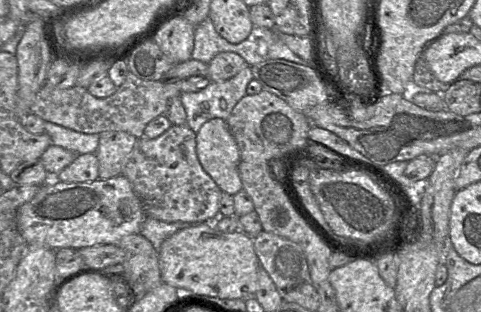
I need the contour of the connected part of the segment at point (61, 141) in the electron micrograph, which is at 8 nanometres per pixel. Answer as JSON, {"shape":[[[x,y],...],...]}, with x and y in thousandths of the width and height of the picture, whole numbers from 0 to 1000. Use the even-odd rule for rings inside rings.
{"shape":[[[98,388],[91,410],[94,426],[106,439],[108,465],[158,494],[198,494],[202,484],[206,429],[177,429]]]}

